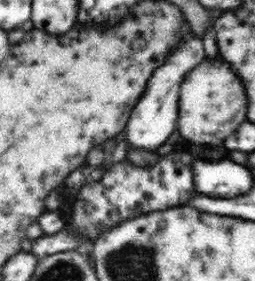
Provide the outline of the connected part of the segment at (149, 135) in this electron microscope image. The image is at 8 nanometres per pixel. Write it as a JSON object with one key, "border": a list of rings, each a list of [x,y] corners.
{"border":[[[192,33],[190,36],[184,36],[184,40],[180,40],[180,44],[176,44],[176,50],[172,51],[171,55],[164,60],[164,64],[160,68],[156,68],[154,76],[149,78],[150,82],[143,95],[133,106],[132,112],[129,114],[130,120],[120,137],[126,140],[127,150],[142,149],[157,153],[157,150],[164,146],[166,140],[172,136],[172,132],[176,132],[180,84],[188,72],[204,60],[204,56],[203,40]]]}

